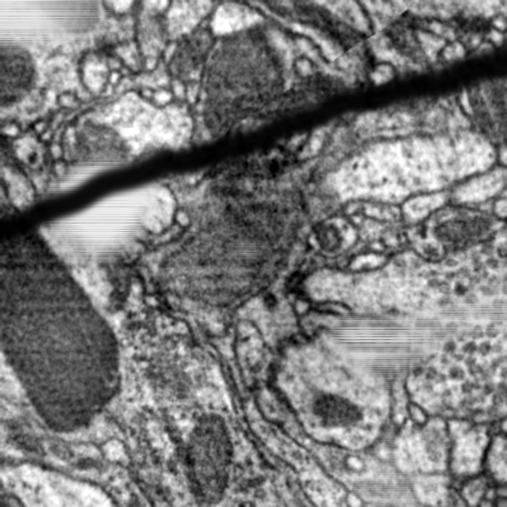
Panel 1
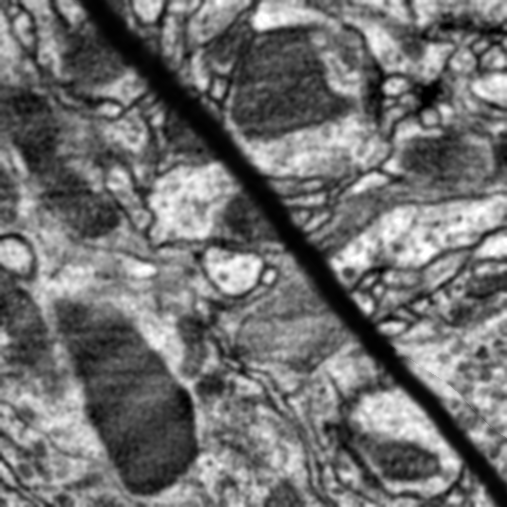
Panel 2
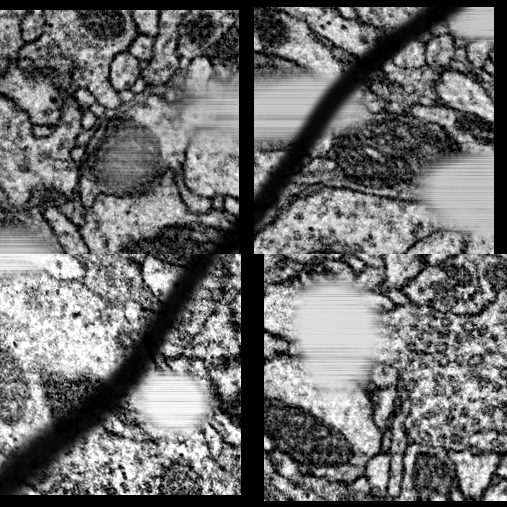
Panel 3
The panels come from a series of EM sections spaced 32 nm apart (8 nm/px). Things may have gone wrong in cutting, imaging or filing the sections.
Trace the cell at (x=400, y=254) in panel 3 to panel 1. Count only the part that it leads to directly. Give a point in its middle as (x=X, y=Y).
(x=420, y=207)

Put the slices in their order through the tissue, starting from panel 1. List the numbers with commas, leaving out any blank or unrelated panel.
1, 2, 3

